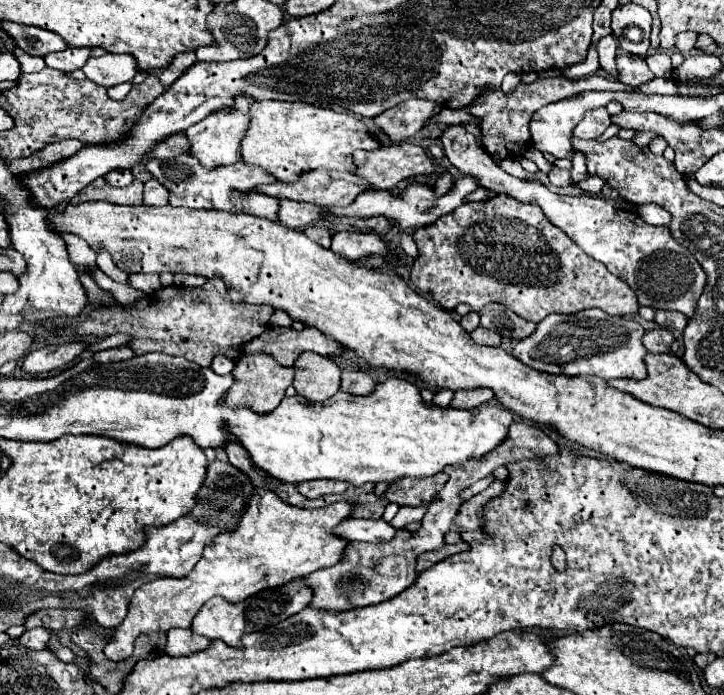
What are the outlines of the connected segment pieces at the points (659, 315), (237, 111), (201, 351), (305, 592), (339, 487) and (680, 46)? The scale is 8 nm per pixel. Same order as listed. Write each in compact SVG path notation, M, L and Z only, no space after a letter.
M655 311L655 319L659 327L665 327L669 331L683 331L685 325L687 325L687 317L685 315L679 315L675 311Z
M235 95L235 101L229 107L229 111L219 109L185 131L191 141L191 155L197 157L199 163L203 163L203 167L221 167L221 165L227 165L227 163L239 159L241 139L245 137L245 131L249 127L249 119L251 119L249 107L253 103L255 103L255 99L249 95Z
M213 277L207 279L203 287L195 289L175 285L163 287L149 295L149 305L147 299L141 299L129 307L97 307L91 311L91 317L87 317L79 327L63 329L61 333L69 337L93 335L97 339L109 337L113 333L131 333L131 349L135 355L161 351L167 355L181 355L201 367L211 367L211 361L217 353L235 359L235 355L239 355L235 351L239 351L241 343L249 343L267 329L273 311L275 309L271 305L249 305L233 301L227 295L223 279Z
M301 579L283 585L283 589L279 587L279 589L271 589L271 591L261 591L237 605L231 605L225 599L213 597L199 609L199 613L193 619L191 629L209 639L221 639L223 643L237 647L241 643L243 635L253 633L253 631L263 631L265 627L275 625L275 623L299 613L301 609L305 609L309 605L309 601L311 601L311 589L307 589Z
M311 481L311 483L299 483L297 485L297 491L301 495L305 495L307 499L317 499L321 495L327 495L327 493L343 493L347 491L349 483L343 483L343 481Z
M679 33L675 39L675 49L679 53L687 53L695 47L695 43L697 43L697 33Z

